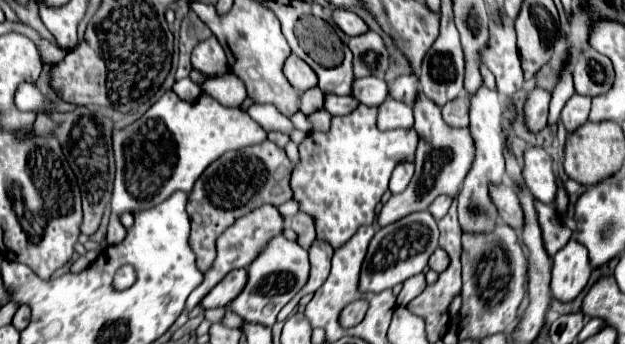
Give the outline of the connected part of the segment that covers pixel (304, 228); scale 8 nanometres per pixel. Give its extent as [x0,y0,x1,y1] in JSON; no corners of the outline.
[292,212,316,248]

